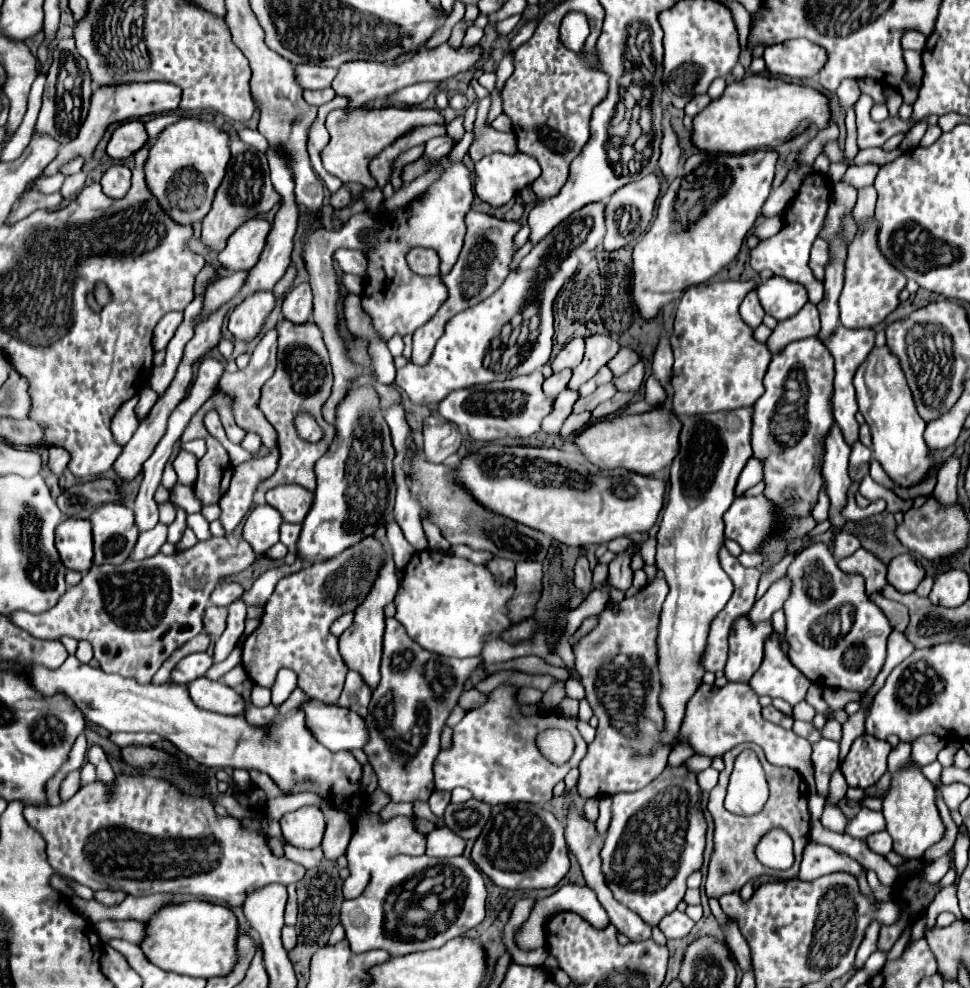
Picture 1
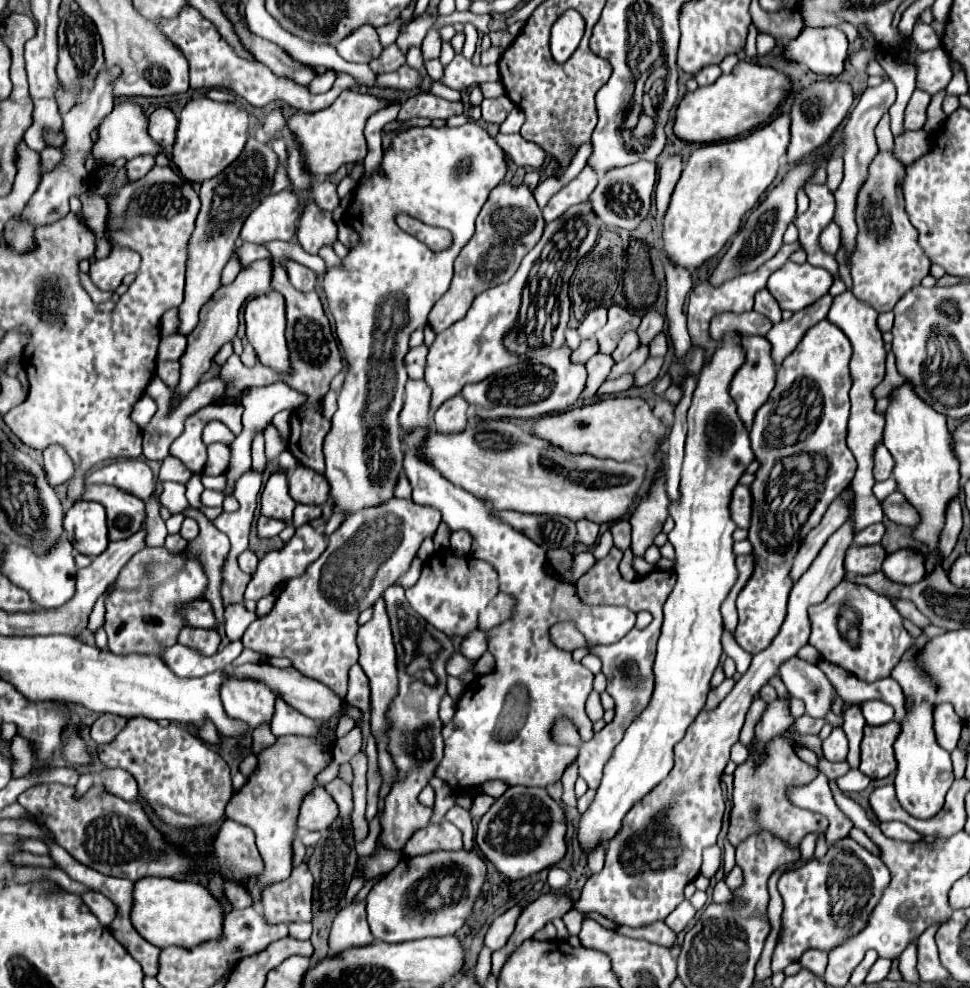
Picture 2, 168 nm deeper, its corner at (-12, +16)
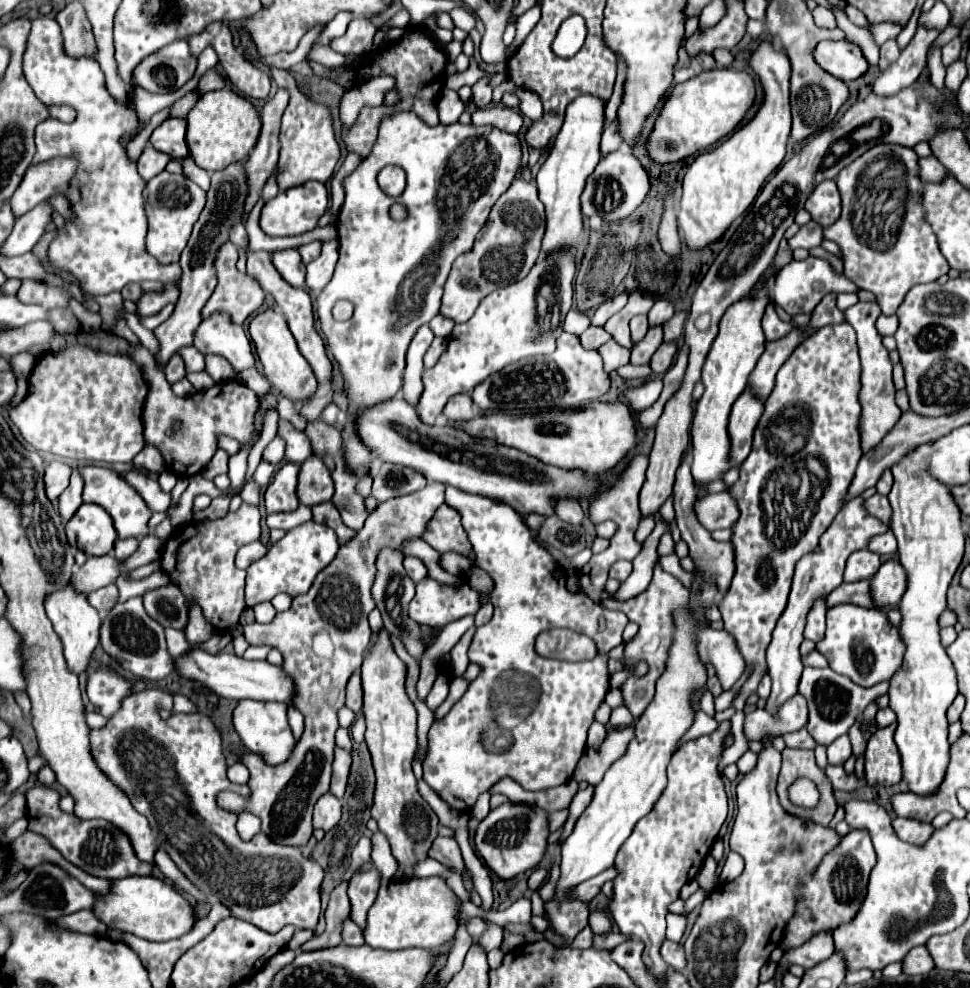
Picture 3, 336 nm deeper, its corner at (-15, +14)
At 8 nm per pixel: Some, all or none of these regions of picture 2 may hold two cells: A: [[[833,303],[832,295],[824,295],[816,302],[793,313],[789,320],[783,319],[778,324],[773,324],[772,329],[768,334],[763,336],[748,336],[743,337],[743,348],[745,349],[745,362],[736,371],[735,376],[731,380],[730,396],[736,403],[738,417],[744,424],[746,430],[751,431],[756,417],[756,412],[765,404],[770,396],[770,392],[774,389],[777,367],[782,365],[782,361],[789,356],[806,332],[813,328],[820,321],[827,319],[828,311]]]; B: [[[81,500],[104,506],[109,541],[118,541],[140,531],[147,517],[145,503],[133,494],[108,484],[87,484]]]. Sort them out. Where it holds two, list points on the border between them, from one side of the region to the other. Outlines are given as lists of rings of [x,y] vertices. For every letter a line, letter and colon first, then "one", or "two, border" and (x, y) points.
A: two, border (765, 337), (770, 346), (770, 357), (776, 367)
B: one

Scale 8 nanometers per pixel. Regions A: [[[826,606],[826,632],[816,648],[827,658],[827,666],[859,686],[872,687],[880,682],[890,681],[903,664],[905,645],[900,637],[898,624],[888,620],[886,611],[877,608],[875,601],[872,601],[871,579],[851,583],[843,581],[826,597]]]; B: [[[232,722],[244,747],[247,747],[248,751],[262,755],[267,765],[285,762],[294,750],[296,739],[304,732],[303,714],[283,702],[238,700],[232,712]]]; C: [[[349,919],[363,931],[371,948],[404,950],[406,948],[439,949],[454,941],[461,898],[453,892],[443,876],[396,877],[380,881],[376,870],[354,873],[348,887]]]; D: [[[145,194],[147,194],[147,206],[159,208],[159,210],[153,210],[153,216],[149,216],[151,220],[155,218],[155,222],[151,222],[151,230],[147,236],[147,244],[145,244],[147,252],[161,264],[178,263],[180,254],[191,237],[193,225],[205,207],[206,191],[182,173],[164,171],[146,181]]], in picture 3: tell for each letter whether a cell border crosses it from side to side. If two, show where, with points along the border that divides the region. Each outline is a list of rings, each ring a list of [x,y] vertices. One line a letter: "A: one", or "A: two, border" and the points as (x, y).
A: two, border (828, 608), (843, 602), (876, 608)
B: two, border (288, 707), (286, 709), (287, 722), (295, 739)
C: two, border (380, 881), (374, 901), (366, 914), (364, 931)
D: one

